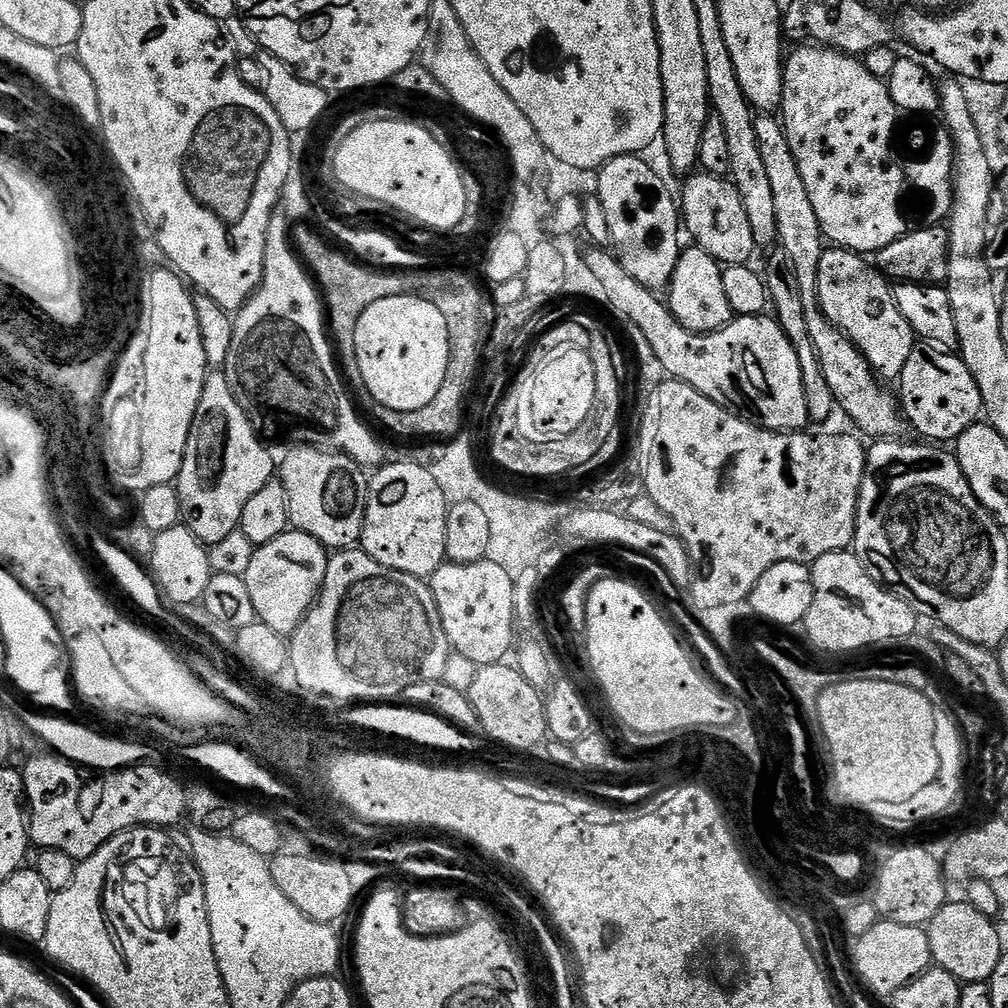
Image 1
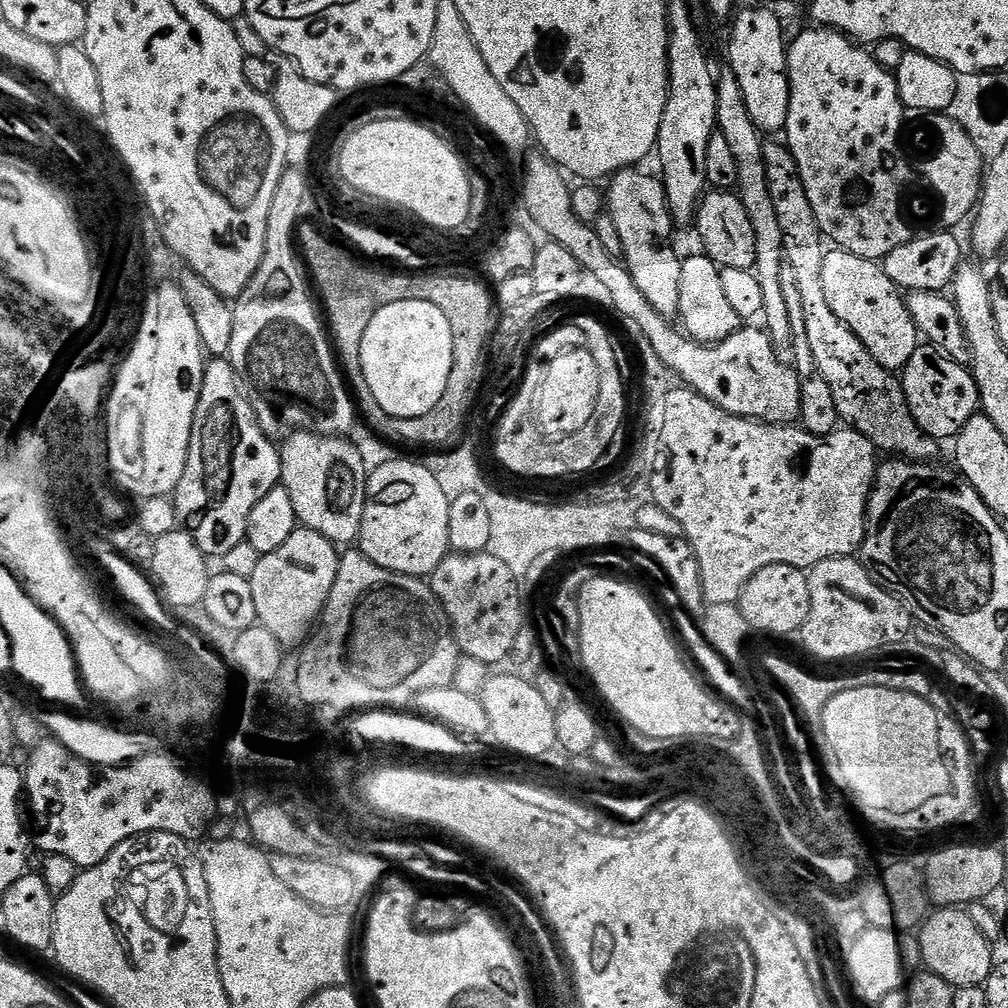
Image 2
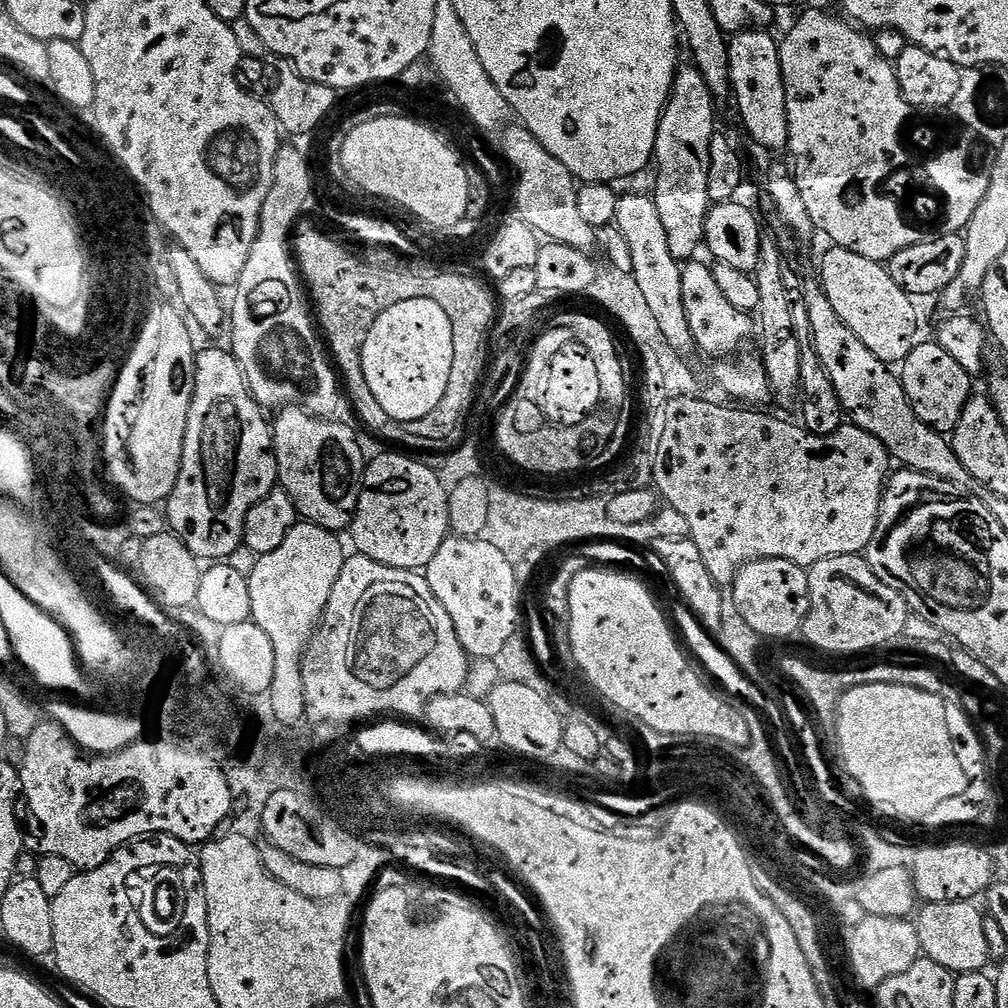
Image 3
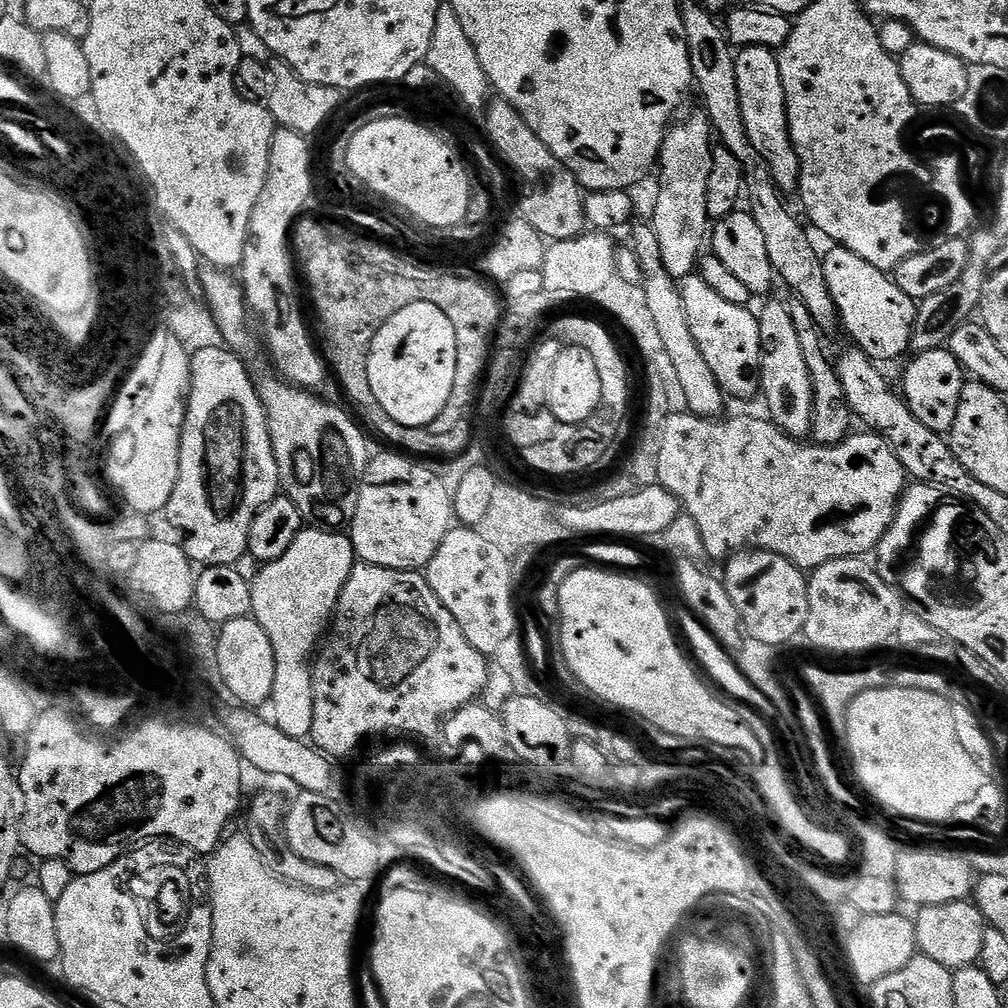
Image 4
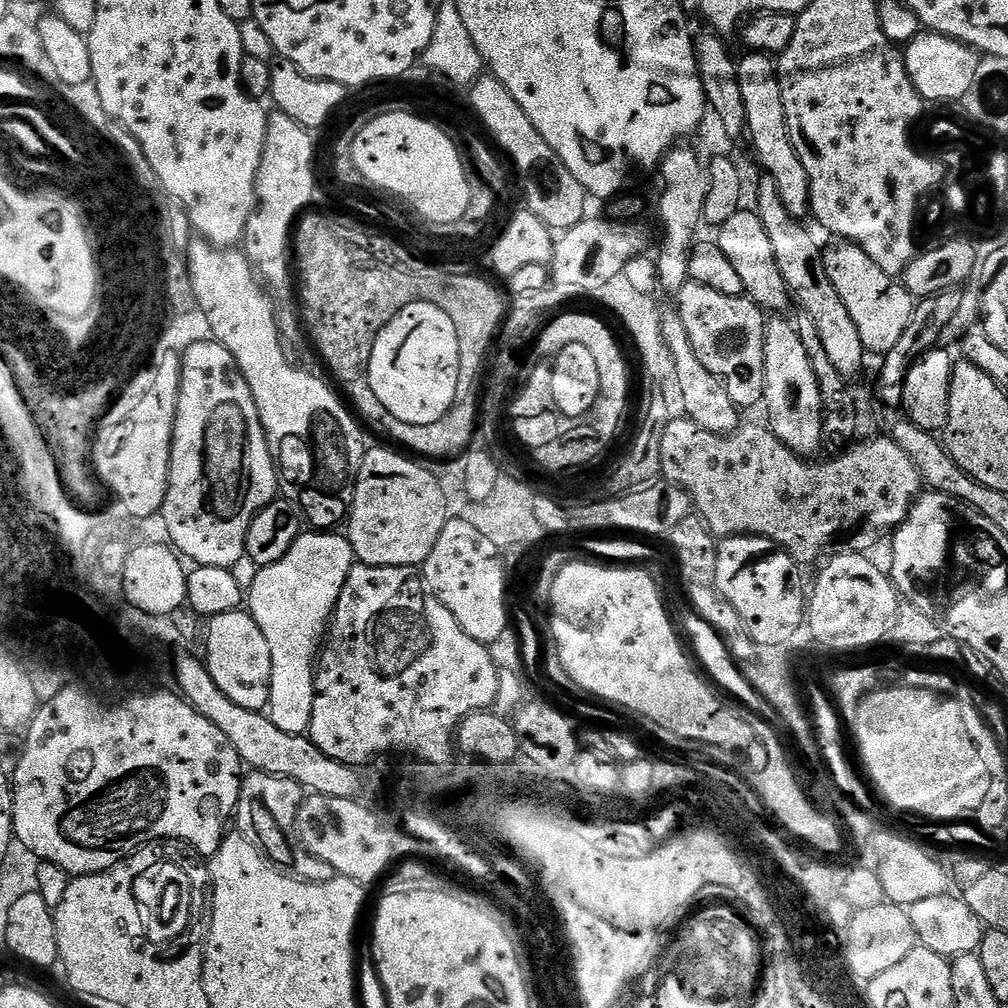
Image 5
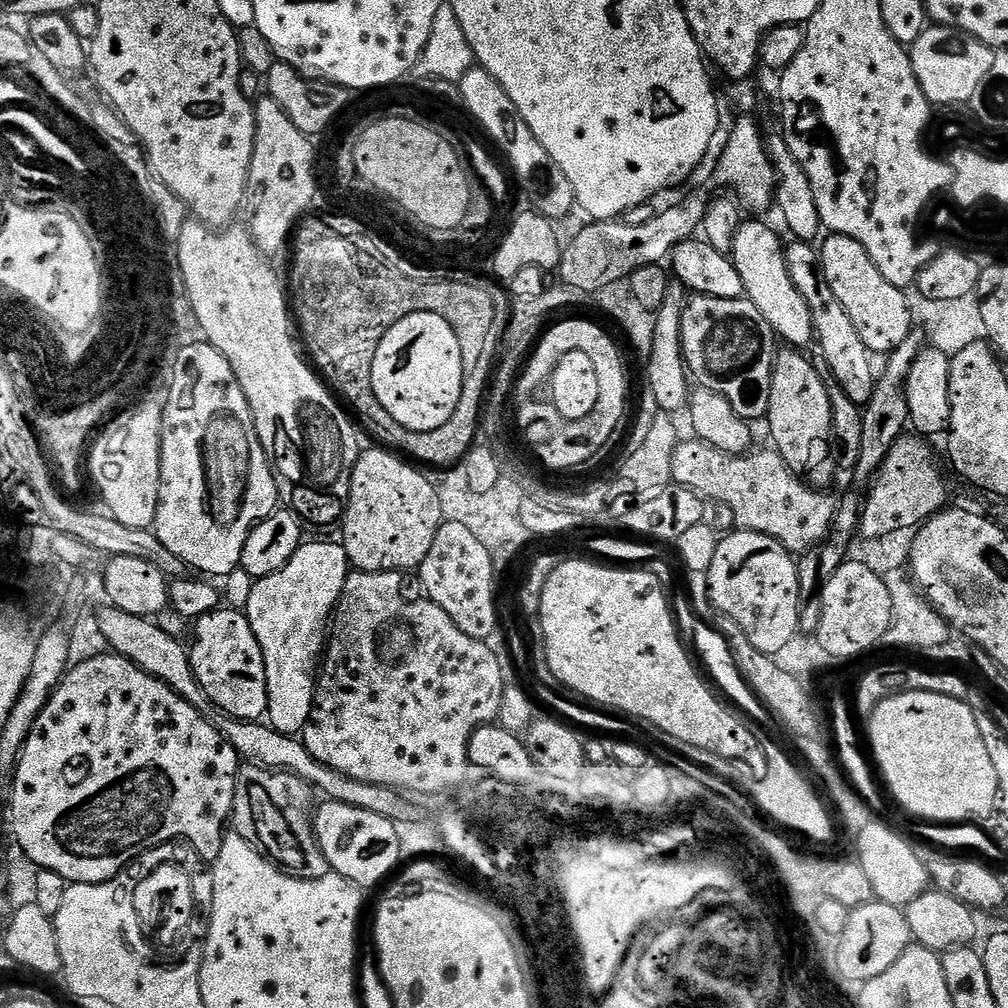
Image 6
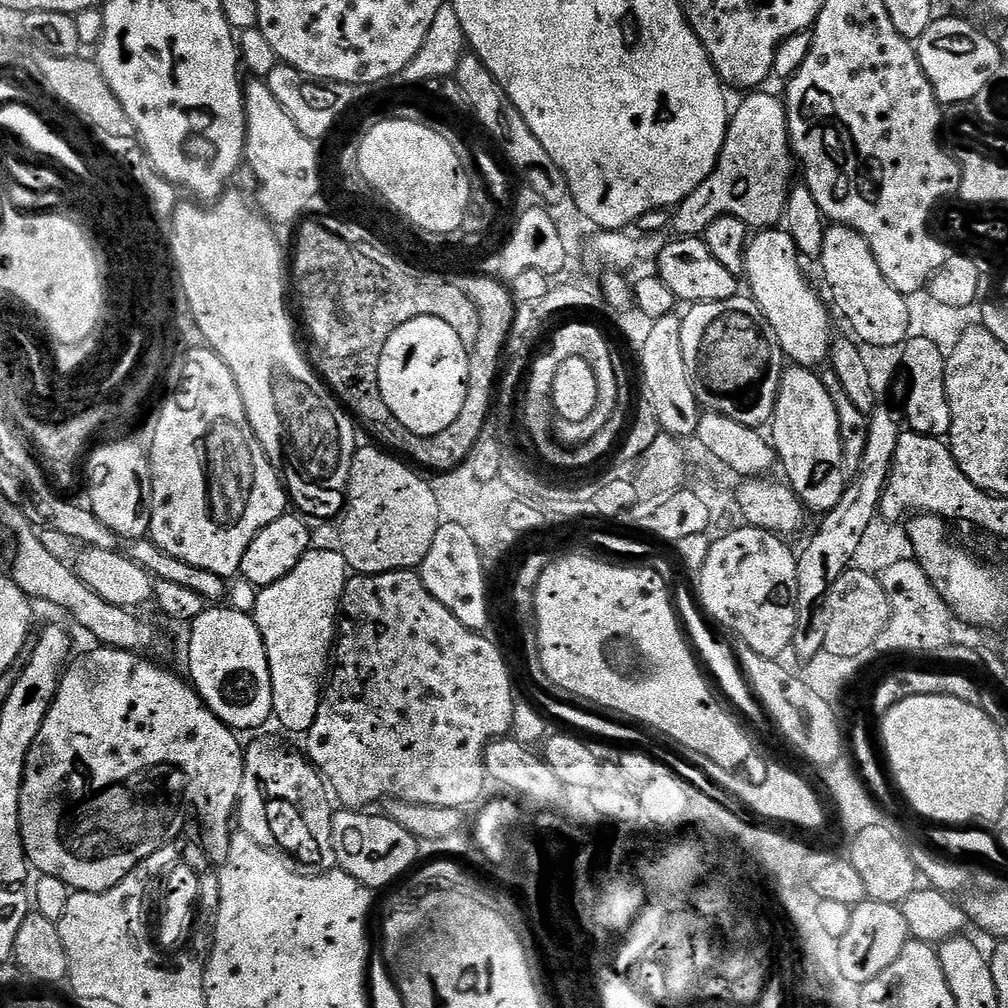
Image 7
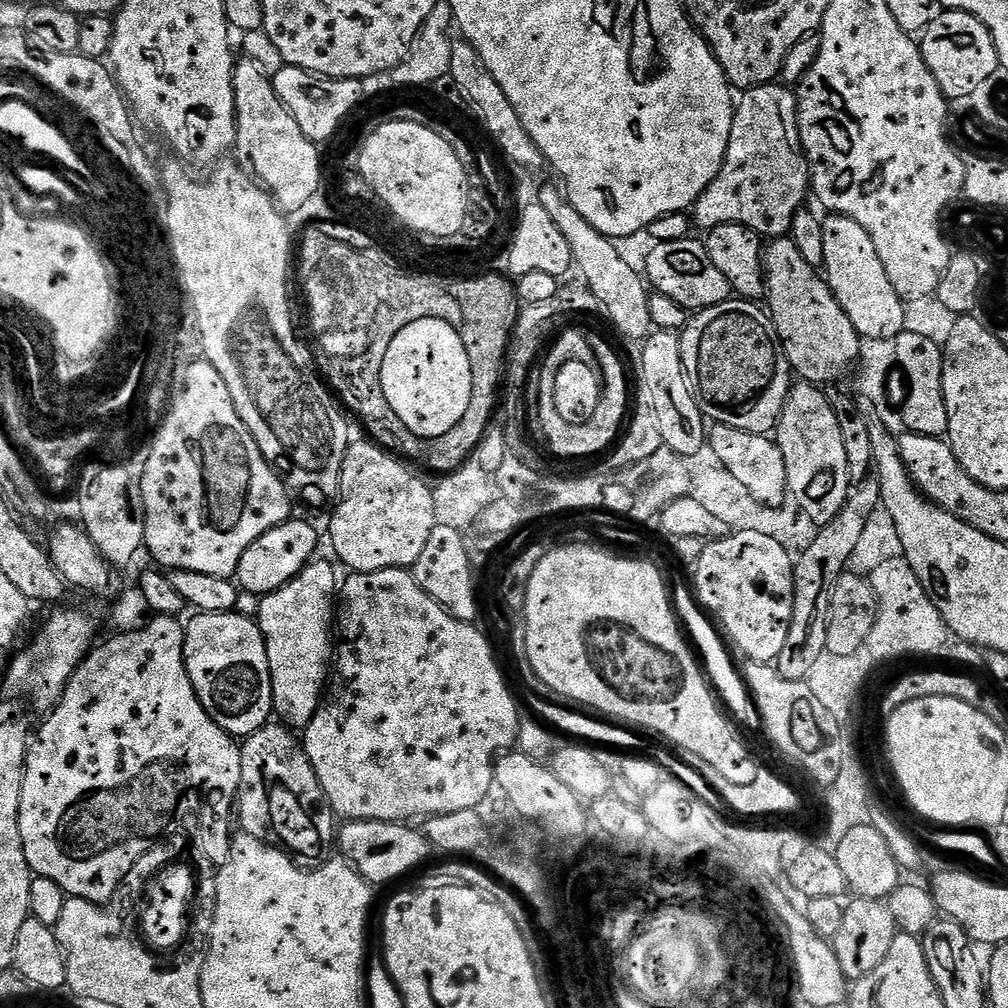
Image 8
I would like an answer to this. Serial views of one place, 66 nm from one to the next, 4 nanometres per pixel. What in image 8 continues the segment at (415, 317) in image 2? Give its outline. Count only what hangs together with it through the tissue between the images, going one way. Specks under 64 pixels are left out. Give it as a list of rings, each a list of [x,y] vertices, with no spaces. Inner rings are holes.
[[[422,318],[410,322],[390,342],[386,359],[382,361],[382,394],[390,402],[390,410],[416,436],[436,440],[454,430],[470,406],[470,358],[462,338],[444,320]]]

